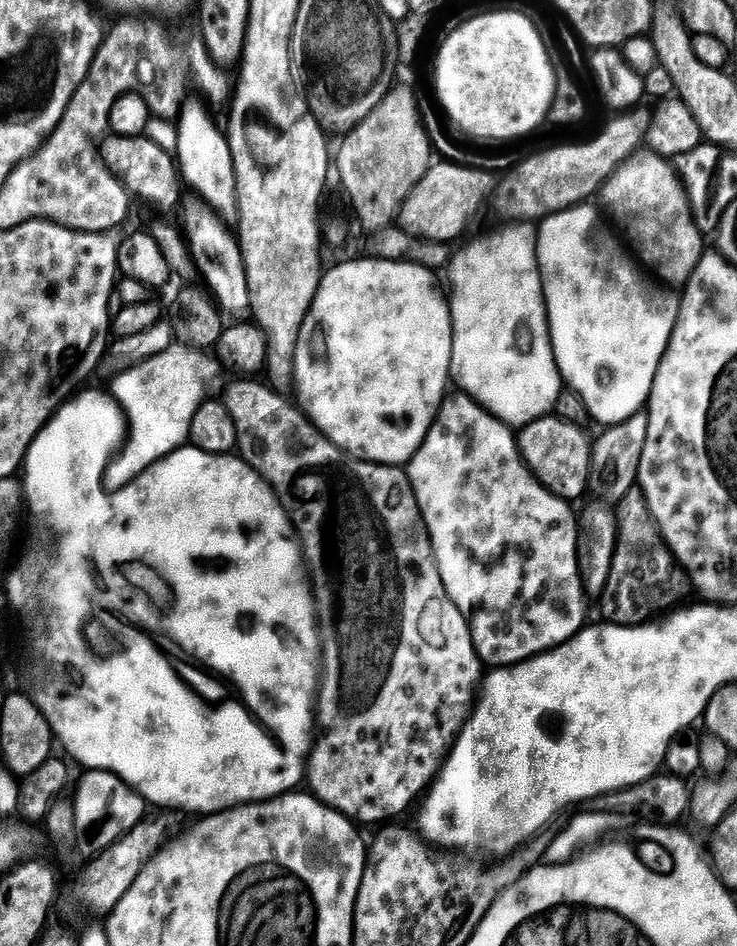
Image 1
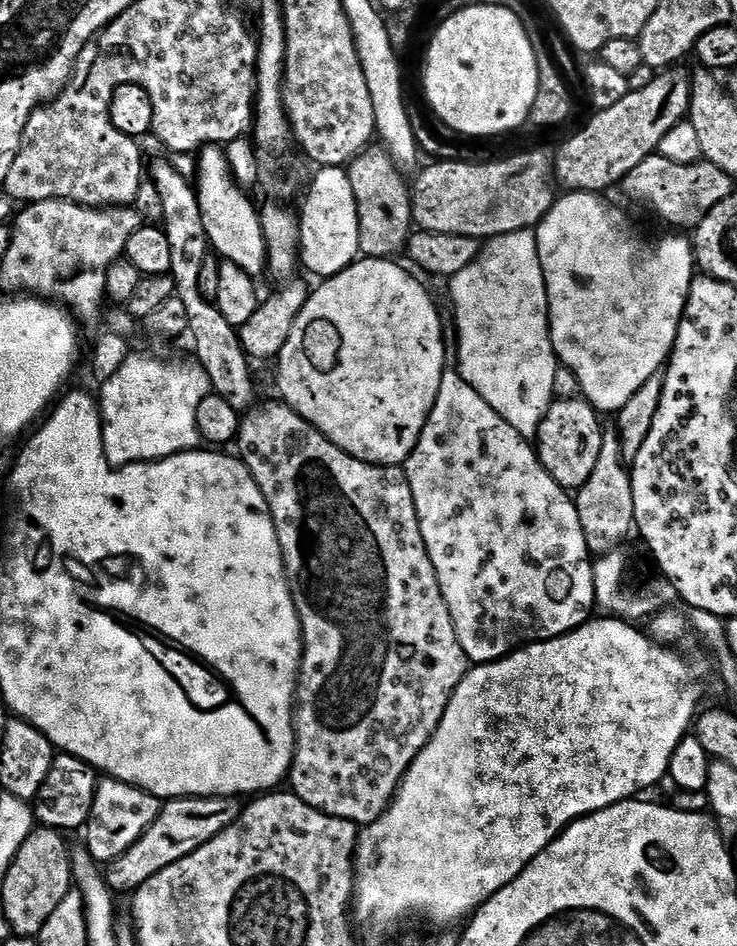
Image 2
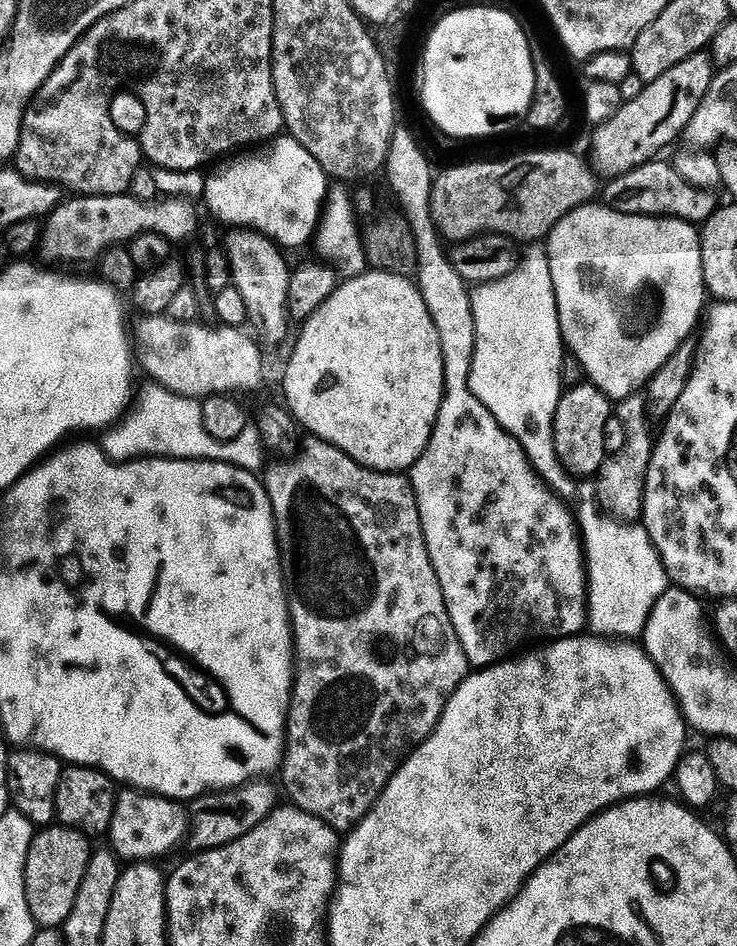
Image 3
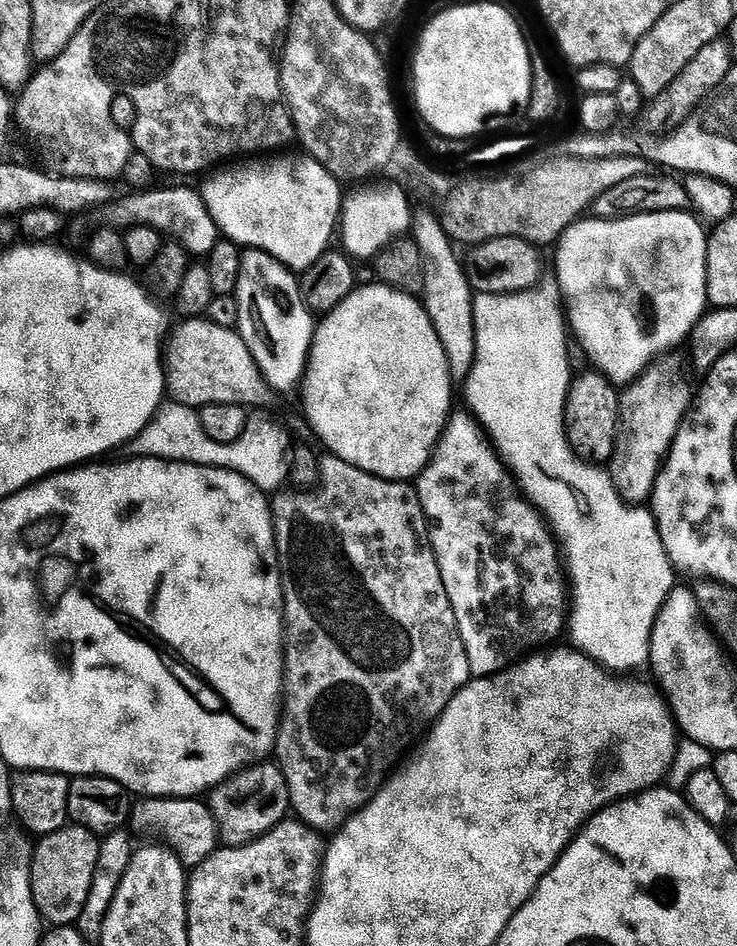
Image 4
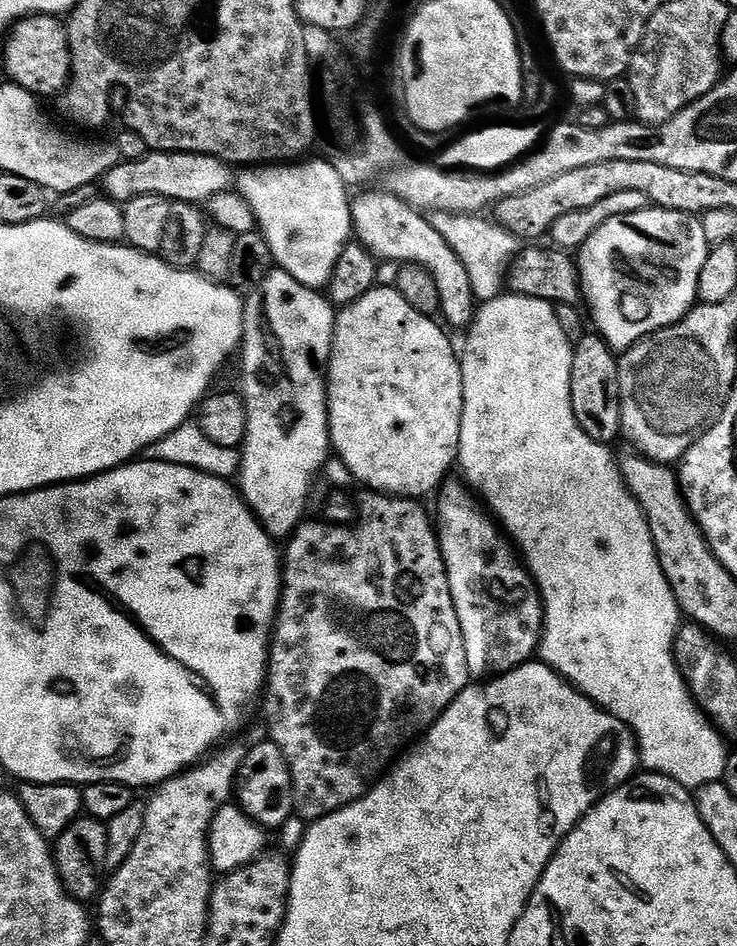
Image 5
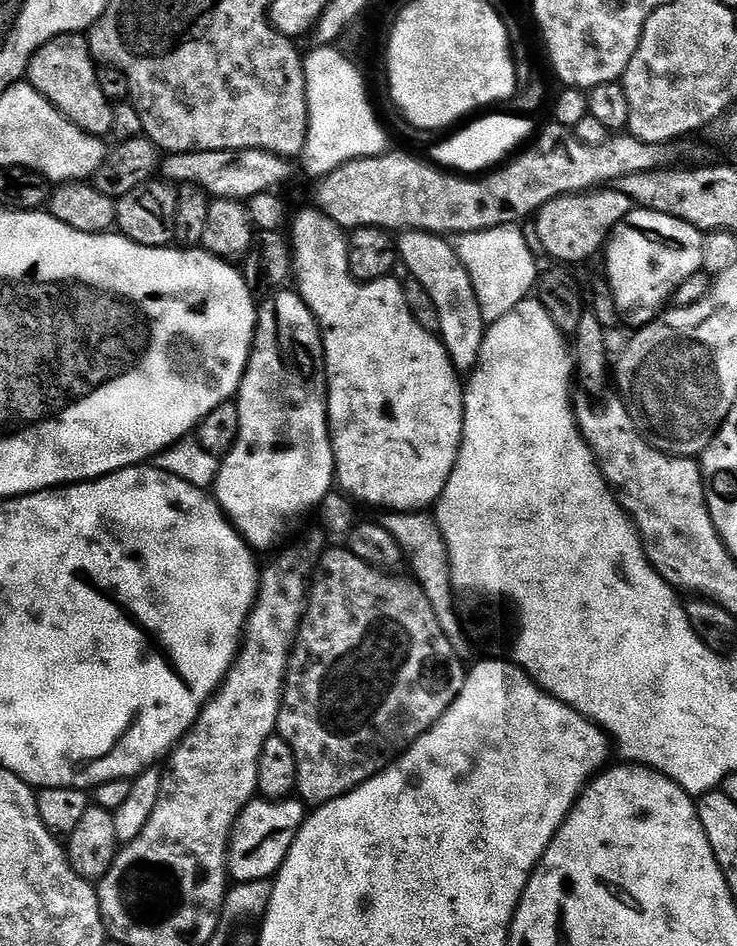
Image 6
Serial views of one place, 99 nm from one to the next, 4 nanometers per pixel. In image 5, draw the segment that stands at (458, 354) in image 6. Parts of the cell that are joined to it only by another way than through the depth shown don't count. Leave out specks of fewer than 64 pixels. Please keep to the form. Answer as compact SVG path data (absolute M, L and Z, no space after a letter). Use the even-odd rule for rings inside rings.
M384 192L360 196L357 200L355 197L351 201L355 239L363 244L377 261L424 268L436 282L440 299L439 315L444 316L443 323L449 329L467 329L476 319L478 299L471 290L466 268L454 250L443 240L442 235L434 230L434 226L429 224L419 211L401 201L399 197Z

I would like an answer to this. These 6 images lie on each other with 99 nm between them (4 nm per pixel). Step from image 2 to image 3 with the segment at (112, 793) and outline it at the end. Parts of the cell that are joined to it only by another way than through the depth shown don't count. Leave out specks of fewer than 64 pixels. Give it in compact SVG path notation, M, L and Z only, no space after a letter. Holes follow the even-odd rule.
M124 790L116 797L114 818L106 833L107 843L124 862L156 862L159 856L185 843L190 832L190 816L183 803L153 796L151 792ZM109 840L109 841L108 841ZM132 860L132 861L128 861Z

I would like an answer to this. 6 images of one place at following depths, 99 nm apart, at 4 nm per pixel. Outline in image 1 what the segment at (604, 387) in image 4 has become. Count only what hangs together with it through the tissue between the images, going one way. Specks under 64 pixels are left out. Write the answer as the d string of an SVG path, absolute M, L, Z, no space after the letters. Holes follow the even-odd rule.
M557 414L541 416L540 419L525 424L518 432L520 454L528 463L528 468L536 479L549 488L555 496L576 502L588 488L588 479L593 479L593 441L576 424L563 420Z

